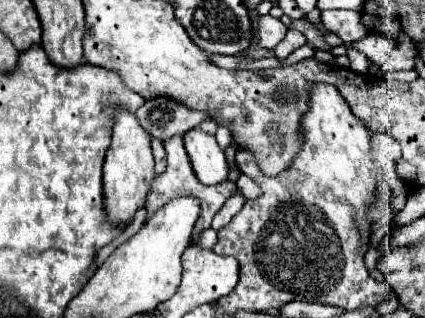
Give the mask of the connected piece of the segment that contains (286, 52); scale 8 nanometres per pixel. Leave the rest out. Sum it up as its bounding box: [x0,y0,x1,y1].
[273,29,307,59]

